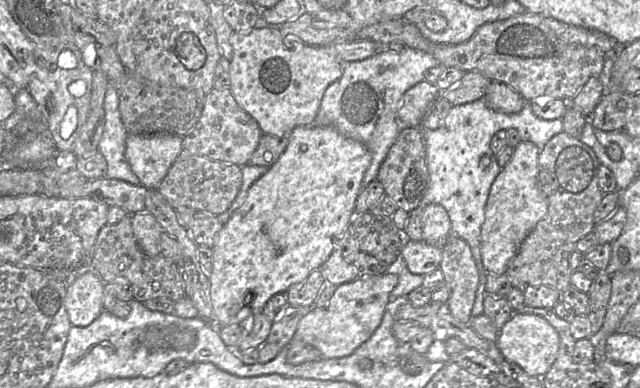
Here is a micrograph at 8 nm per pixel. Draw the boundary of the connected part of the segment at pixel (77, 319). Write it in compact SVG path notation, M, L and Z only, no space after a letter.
M91 270L78 275L66 288L65 308L69 322L86 327L103 311L105 283Z

